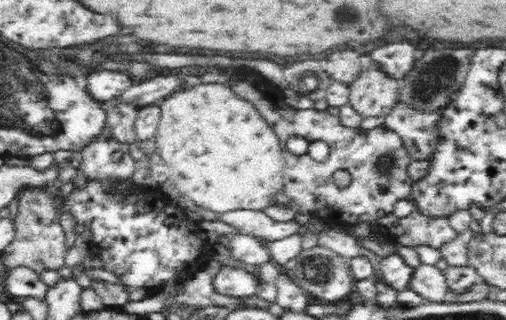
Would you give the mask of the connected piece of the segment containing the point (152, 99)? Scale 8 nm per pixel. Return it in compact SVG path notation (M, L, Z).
M178 71L168 74L168 76L157 76L152 79L147 79L140 84L133 83L124 92L123 95L117 97L112 102L102 102L105 109L120 101L128 101L138 108L142 105L158 102L162 98L176 92L180 86L184 84L184 78Z

